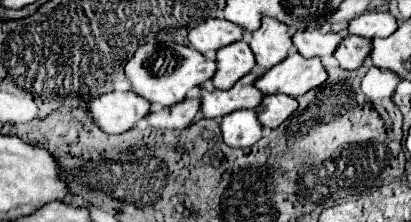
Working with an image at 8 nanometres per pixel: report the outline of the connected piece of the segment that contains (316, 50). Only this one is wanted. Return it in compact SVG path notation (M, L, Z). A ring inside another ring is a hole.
M305 30L305 32L295 32L291 36L295 50L303 58L313 58L313 56L329 56L335 52L335 48L341 42L339 34L321 34L317 30Z

